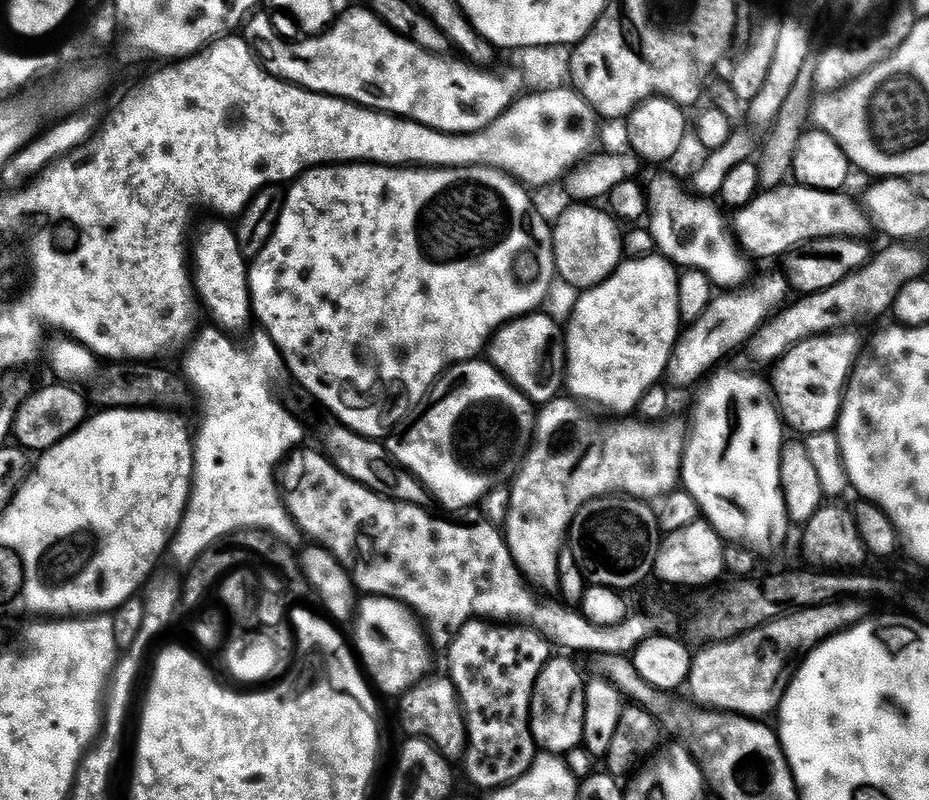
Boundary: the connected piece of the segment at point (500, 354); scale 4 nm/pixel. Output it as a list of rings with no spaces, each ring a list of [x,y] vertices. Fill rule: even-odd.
[[[537,310],[529,315],[520,316],[496,331],[487,349],[487,359],[507,376],[509,382],[532,401],[533,405],[543,406],[559,397],[566,388],[566,340],[562,335],[562,324],[544,310]]]

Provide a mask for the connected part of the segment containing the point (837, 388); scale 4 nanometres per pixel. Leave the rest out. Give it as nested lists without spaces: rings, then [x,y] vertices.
[[[854,332],[811,336],[794,345],[771,369],[770,392],[789,429],[803,434],[831,431],[840,415],[844,391],[859,353]]]

